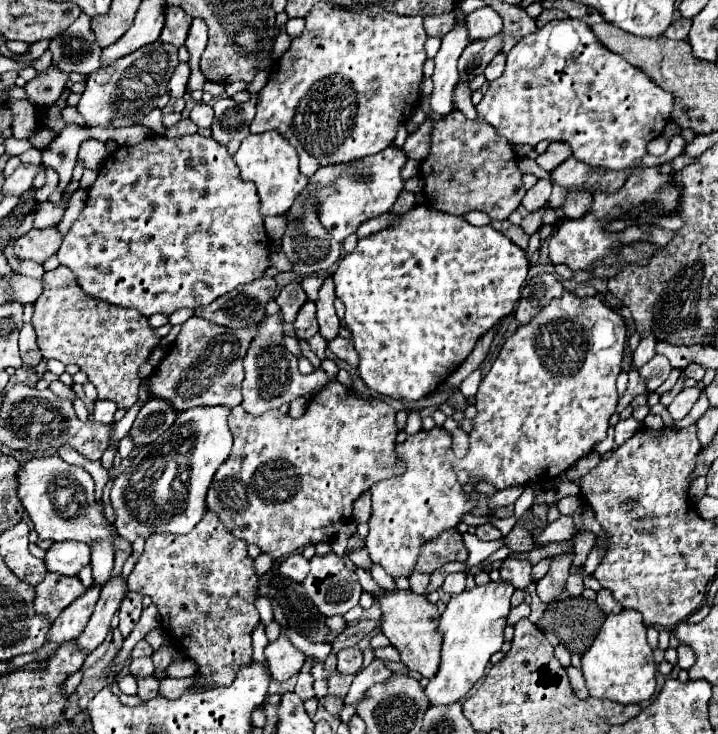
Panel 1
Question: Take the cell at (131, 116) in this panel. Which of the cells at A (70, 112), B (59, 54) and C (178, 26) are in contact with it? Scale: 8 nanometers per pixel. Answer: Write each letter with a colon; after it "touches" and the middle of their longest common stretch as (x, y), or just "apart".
A: touches (82, 116)
B: touches (95, 71)
C: touches (169, 43)

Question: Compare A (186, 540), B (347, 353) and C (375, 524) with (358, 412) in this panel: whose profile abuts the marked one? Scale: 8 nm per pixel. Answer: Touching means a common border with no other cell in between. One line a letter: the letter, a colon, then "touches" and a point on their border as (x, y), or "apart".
A: touches (227, 529)
B: apart
C: touches (395, 475)

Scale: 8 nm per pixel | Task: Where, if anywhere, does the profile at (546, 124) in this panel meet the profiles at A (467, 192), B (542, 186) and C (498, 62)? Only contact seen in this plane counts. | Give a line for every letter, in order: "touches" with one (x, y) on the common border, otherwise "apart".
A: touches (497, 131)
B: apart
C: touches (503, 69)

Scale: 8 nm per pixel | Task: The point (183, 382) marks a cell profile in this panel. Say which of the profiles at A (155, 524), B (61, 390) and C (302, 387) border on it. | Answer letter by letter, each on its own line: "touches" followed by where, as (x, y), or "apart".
A: touches (205, 406)
B: apart
C: touches (243, 365)

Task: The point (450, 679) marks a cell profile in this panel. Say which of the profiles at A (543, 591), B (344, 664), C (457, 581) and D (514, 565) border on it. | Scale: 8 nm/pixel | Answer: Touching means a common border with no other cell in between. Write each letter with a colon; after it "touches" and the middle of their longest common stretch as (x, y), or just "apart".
A: apart
B: apart
C: touches (459, 592)
D: touches (509, 582)

